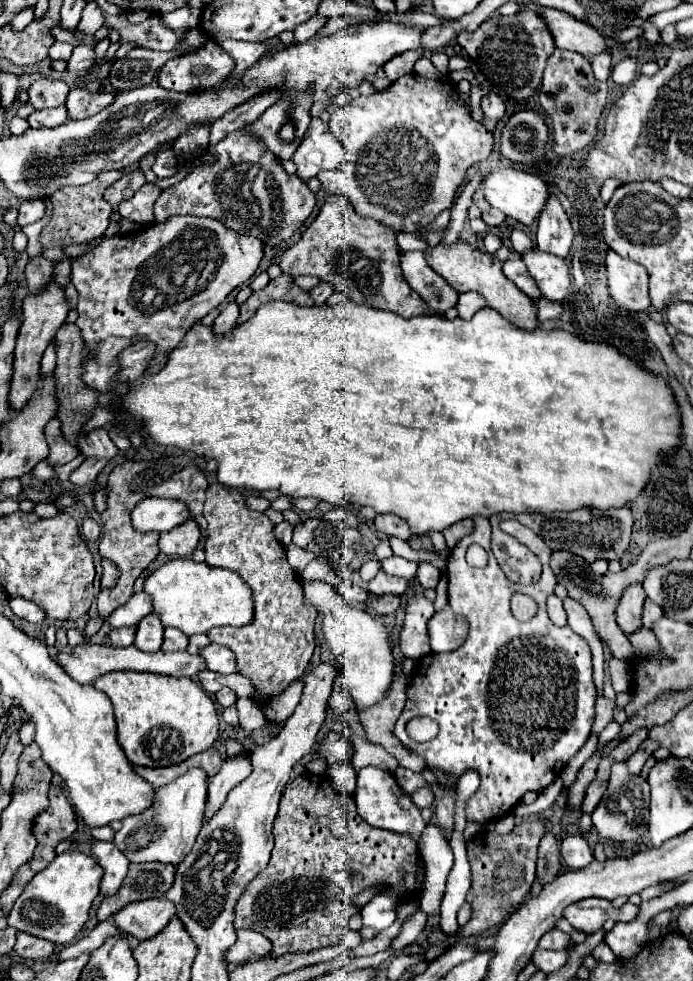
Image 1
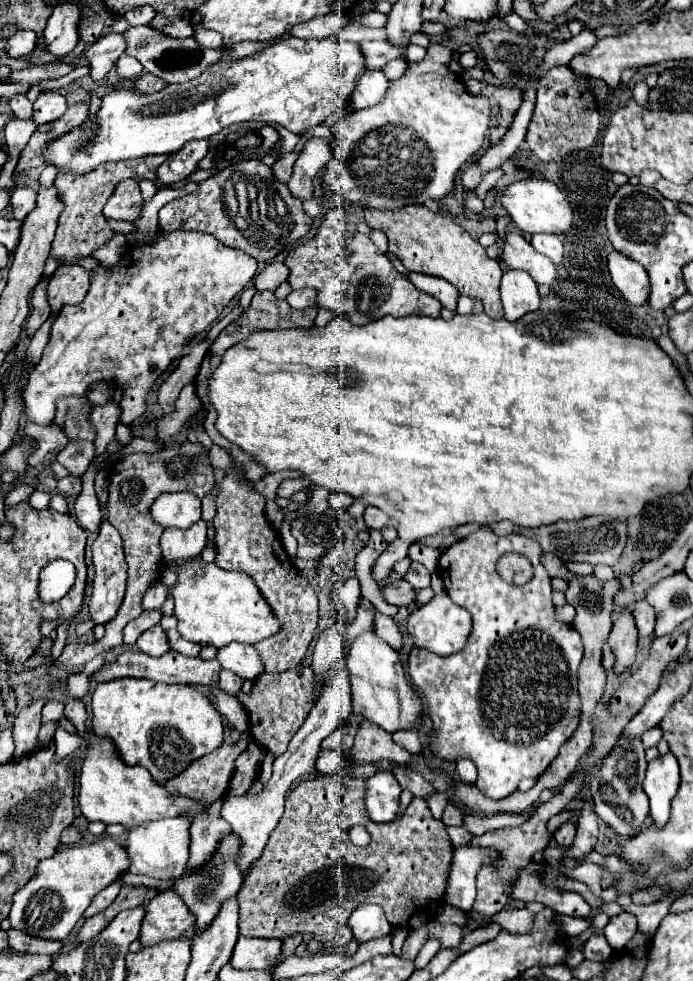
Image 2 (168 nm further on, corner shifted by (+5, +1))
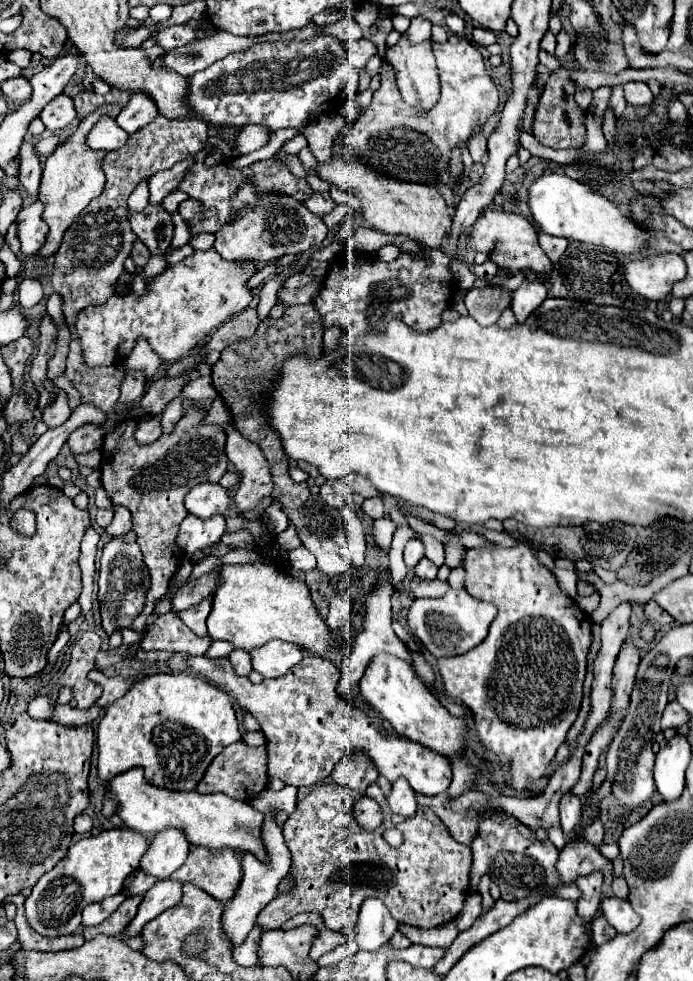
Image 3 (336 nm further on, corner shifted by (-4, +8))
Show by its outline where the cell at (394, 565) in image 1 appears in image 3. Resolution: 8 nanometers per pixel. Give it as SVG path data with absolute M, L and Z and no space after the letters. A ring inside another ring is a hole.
M411 538L405 546L405 564L407 568L415 568L415 564L425 556L425 550L423 550L423 544L417 540L417 538Z

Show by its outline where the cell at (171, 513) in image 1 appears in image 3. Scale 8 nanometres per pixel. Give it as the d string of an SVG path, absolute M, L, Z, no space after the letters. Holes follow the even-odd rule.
M197 484L185 496L185 508L189 514L197 518L209 518L215 514L223 514L229 506L229 494L219 484Z

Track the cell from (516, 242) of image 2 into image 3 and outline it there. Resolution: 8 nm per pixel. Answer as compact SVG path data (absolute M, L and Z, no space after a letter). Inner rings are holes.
M485 210L473 226L473 236L467 240L467 248L475 248L475 250L489 254L489 258L493 262L497 262L497 266L509 268L513 272L529 268L529 270L547 274L553 270L553 262L547 258L547 254L543 252L543 248L537 240L537 230L521 214L501 212L501 210Z

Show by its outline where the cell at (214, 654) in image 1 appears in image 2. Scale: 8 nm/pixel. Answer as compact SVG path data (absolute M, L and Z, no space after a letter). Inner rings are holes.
M230 643L222 649L218 649L218 661L222 663L222 669L234 671L242 679L254 681L258 675L264 673L264 663L262 663L260 655L256 653L254 645Z

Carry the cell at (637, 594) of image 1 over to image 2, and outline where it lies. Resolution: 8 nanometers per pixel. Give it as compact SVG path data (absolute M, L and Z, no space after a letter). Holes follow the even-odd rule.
M622 611L616 613L612 619L612 631L608 637L608 643L616 655L616 663L614 663L614 673L622 675L624 671L628 671L634 663L636 657L636 643L638 643L638 631L634 625L634 619L630 615L630 611Z

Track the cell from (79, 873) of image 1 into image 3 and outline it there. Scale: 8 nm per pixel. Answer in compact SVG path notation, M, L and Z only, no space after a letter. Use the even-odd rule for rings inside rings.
M109 828L97 836L79 840L51 872L39 878L39 882L31 888L31 894L25 898L25 916L29 926L51 938L73 934L81 924L81 908L121 892L123 880L139 868L139 860L147 848L147 840L129 828Z

